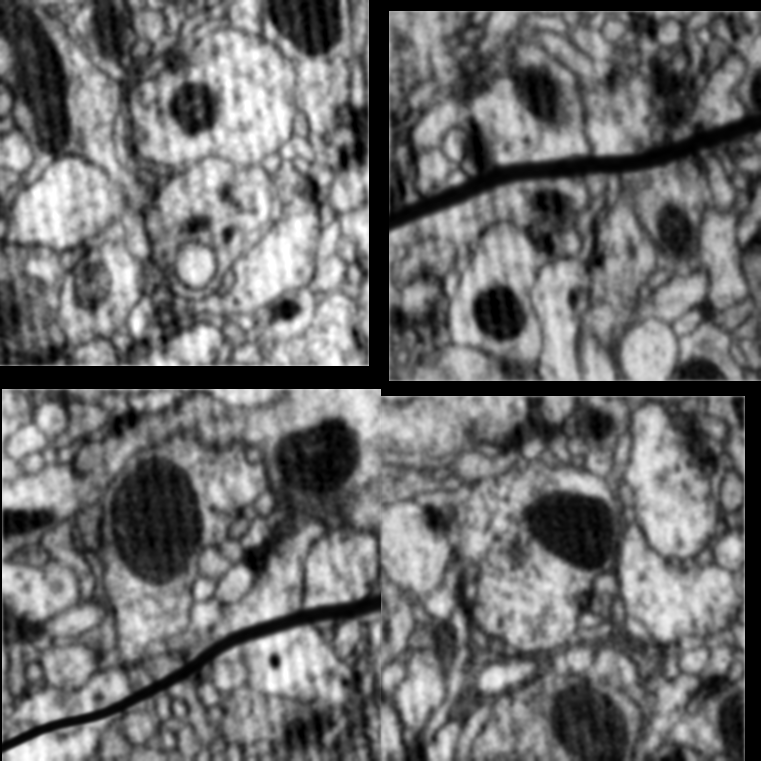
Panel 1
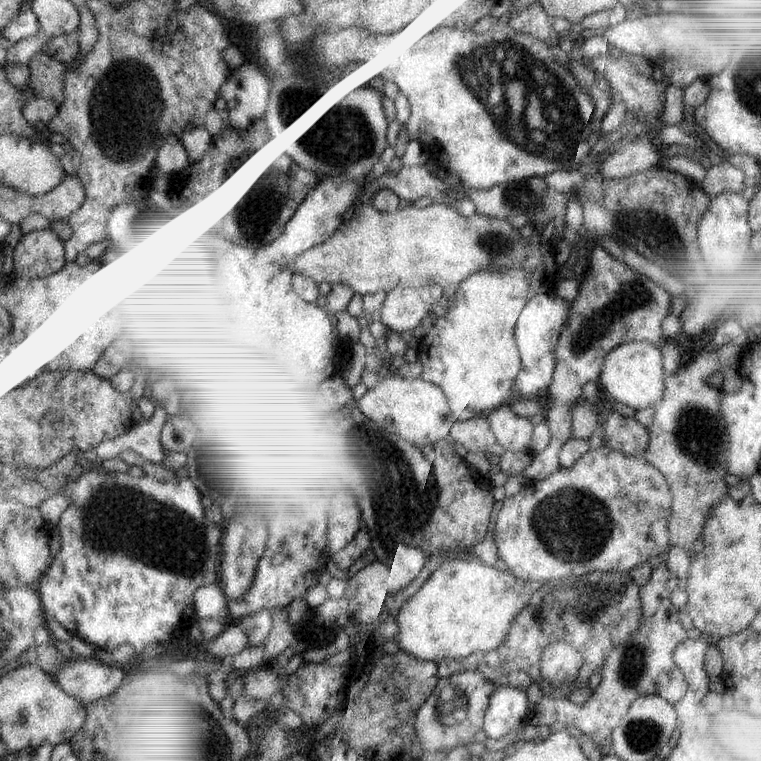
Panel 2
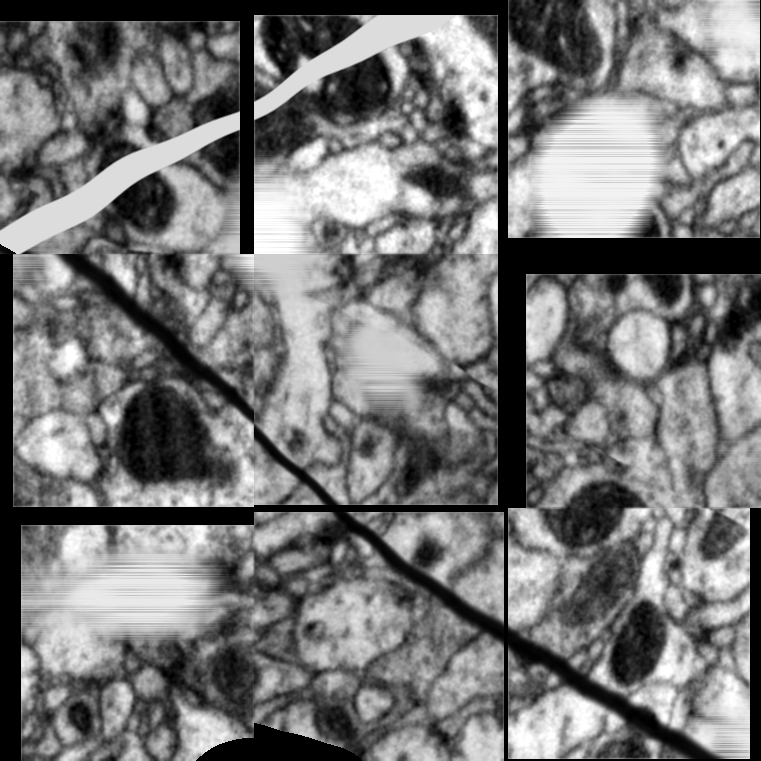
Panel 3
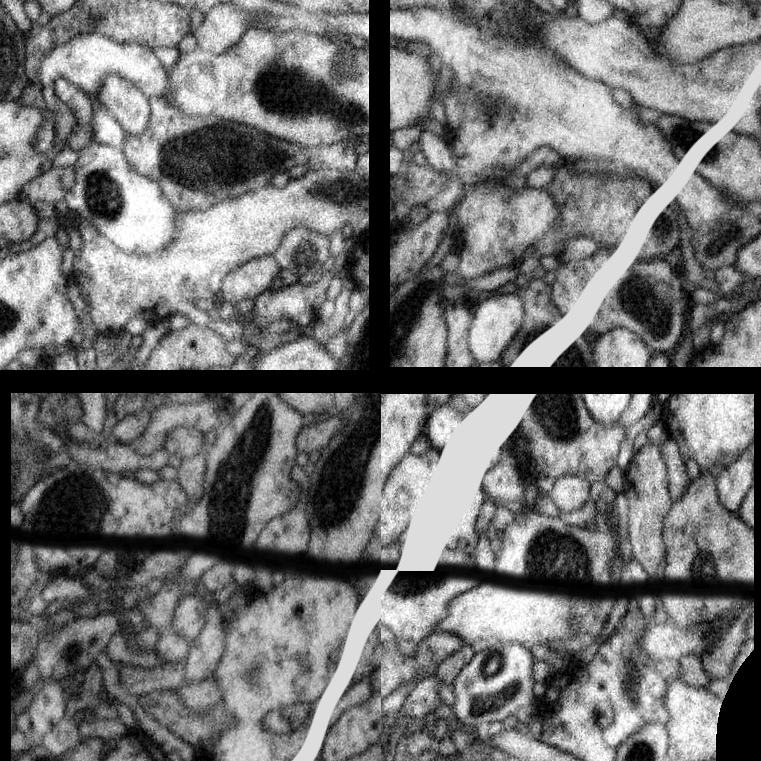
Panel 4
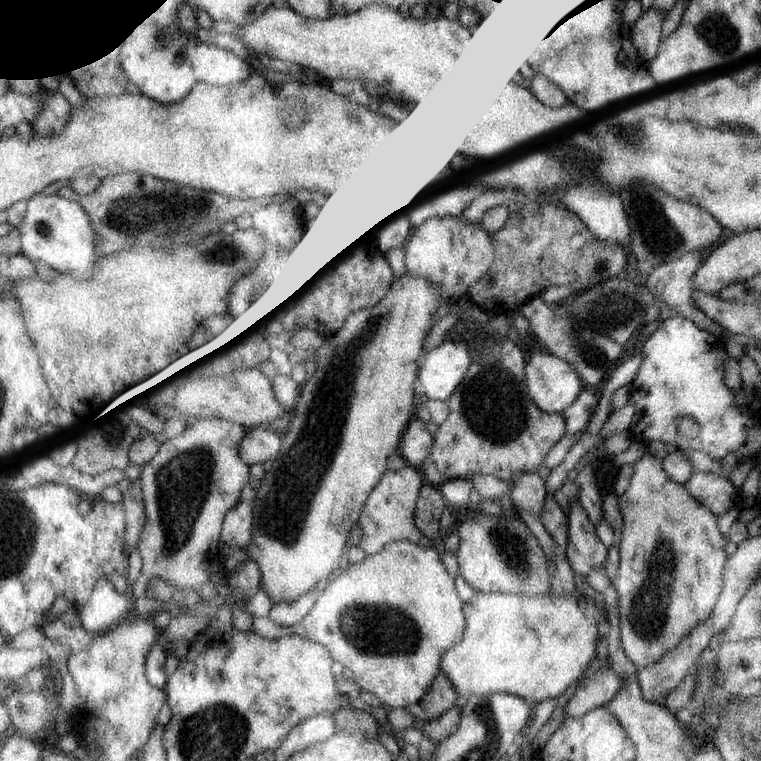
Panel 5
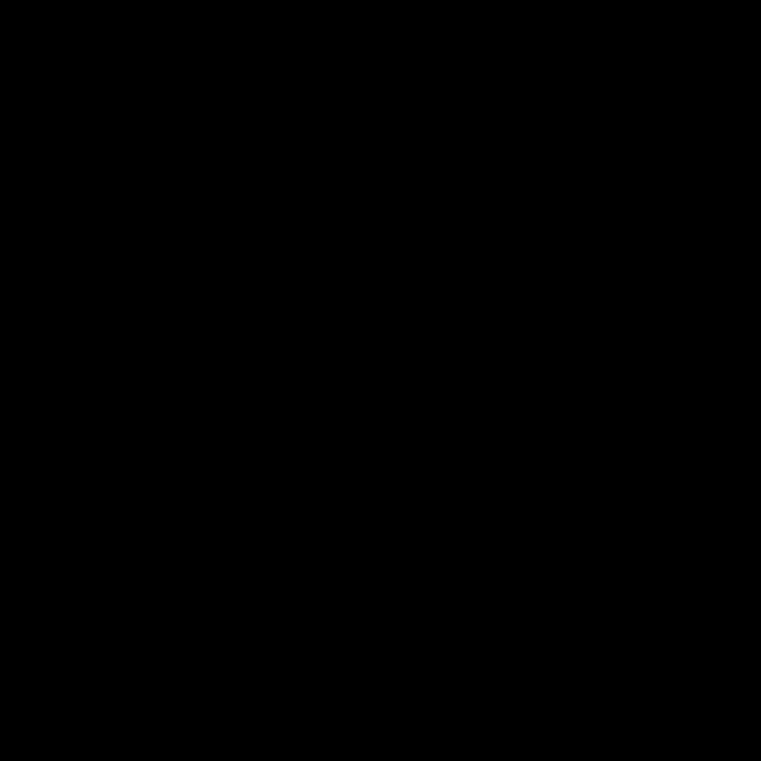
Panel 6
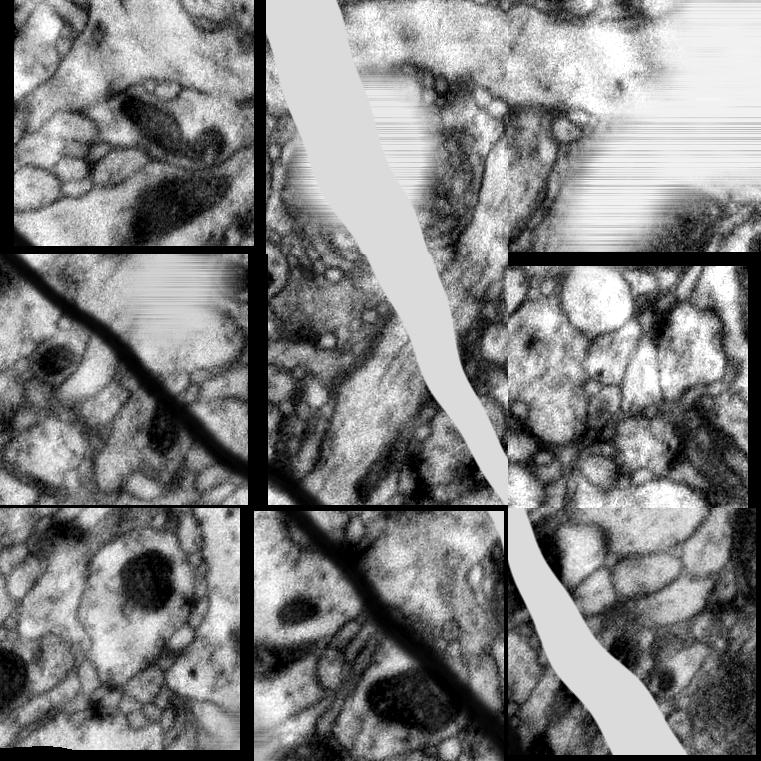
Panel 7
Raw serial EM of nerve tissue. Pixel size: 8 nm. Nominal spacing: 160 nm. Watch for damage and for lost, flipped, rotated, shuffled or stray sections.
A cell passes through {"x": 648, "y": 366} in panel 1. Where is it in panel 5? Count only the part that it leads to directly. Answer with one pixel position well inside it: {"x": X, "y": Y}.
{"x": 554, "y": 385}

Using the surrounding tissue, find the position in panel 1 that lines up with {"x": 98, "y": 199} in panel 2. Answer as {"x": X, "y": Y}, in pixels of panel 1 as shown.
{"x": 128, "y": 608}

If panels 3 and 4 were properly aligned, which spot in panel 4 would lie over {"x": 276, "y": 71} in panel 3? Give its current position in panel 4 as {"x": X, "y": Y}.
{"x": 262, "y": 113}

